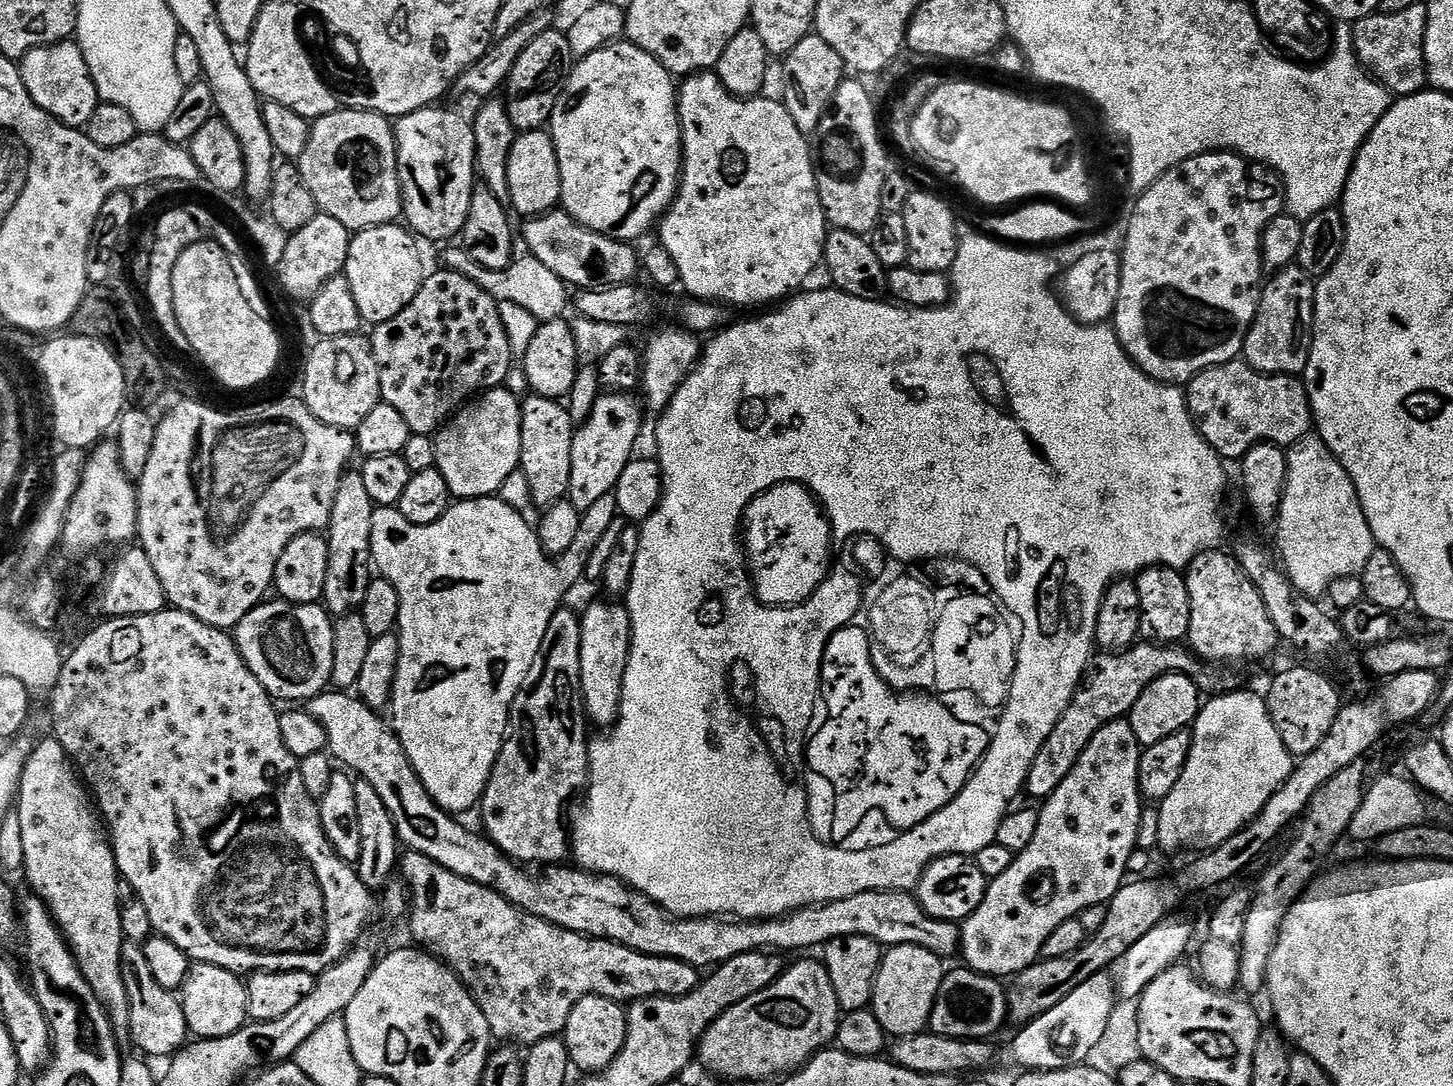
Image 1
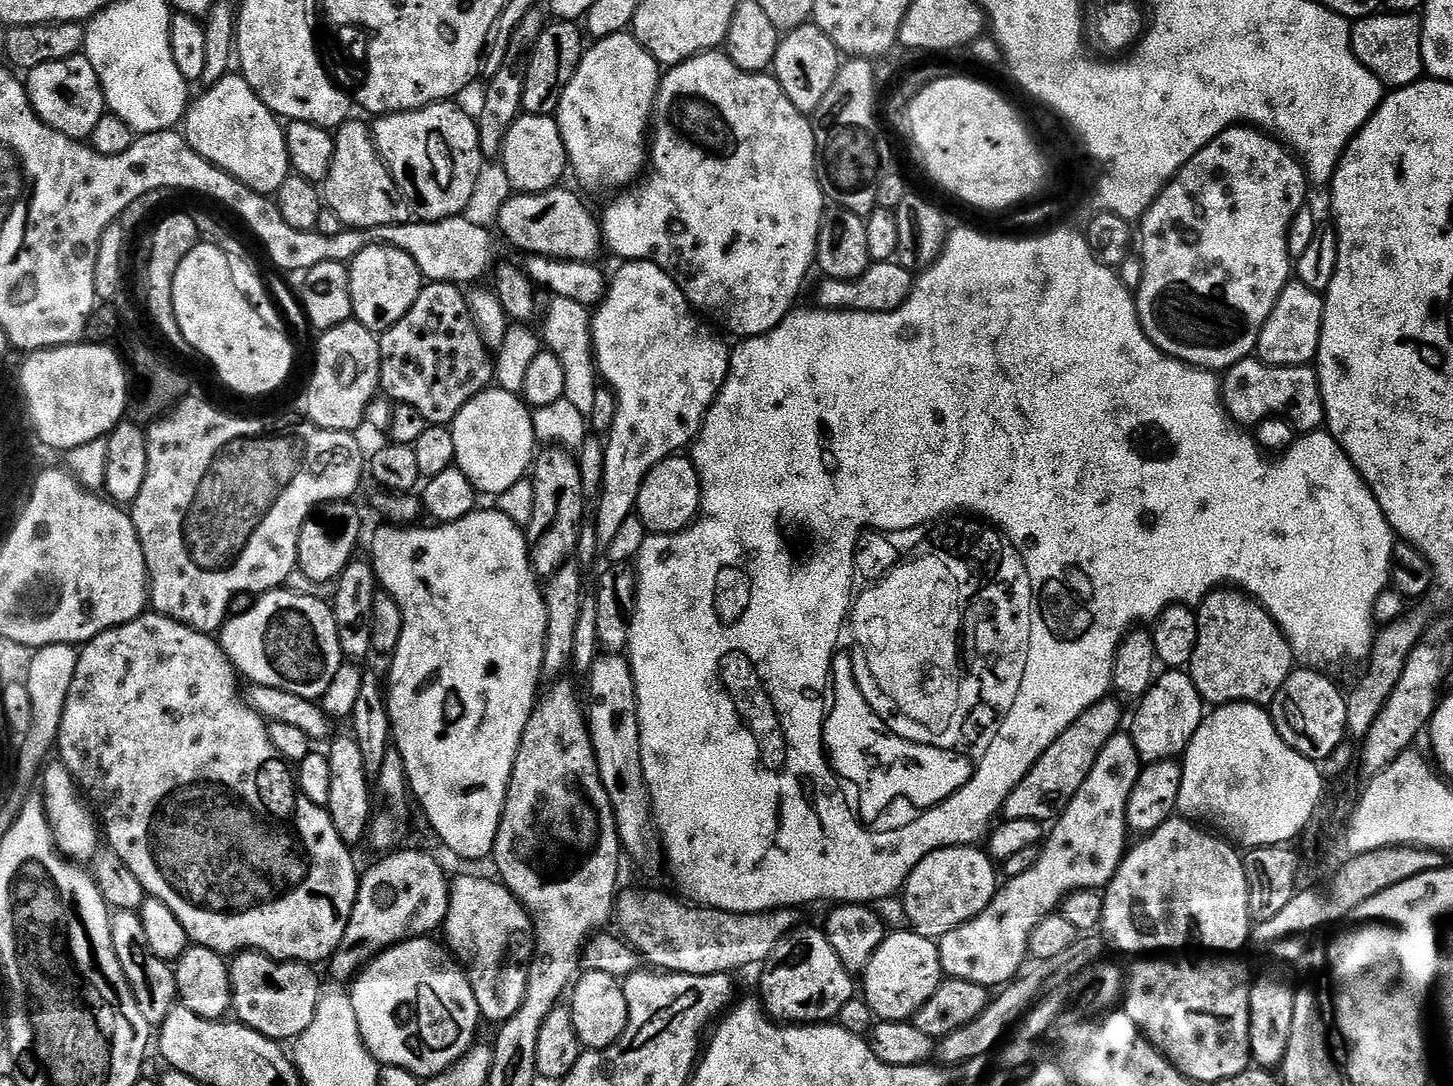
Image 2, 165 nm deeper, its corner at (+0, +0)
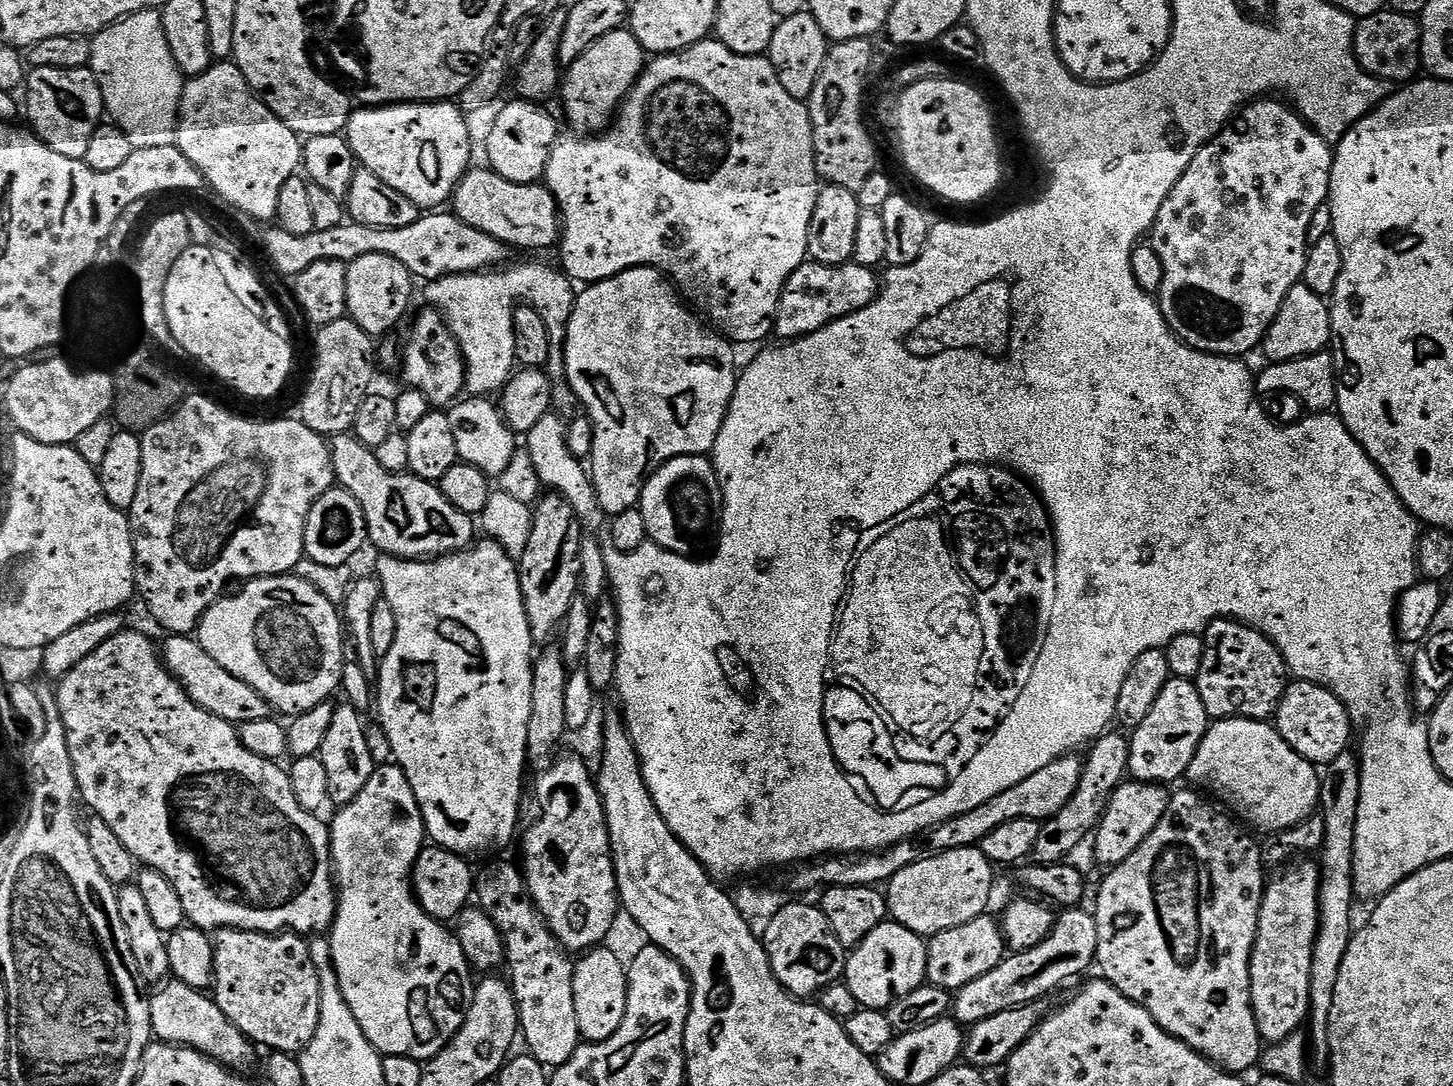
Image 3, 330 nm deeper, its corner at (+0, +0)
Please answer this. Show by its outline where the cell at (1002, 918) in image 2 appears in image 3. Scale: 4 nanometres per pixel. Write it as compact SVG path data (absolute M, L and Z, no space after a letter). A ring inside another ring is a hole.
M985 914L966 922L962 926L954 926L945 932L931 937L927 941L928 945L928 979L927 983L947 988L949 990L959 990L988 974L994 970L1006 957L1006 945L1004 943L1004 933L1001 925L996 924Z

